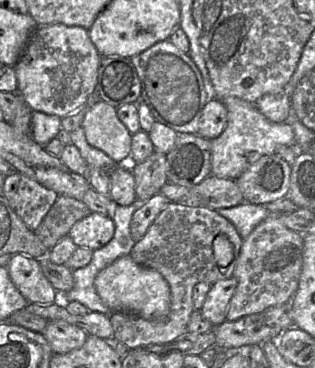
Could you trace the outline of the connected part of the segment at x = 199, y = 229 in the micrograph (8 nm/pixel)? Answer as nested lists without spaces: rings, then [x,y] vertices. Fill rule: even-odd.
[[[170,202],[153,221],[144,237],[135,243],[129,254],[137,264],[158,271],[166,279],[171,291],[170,313],[165,319],[146,320],[133,314],[111,312],[109,317],[115,339],[129,349],[135,349],[167,344],[187,333],[190,316],[194,311],[195,285],[200,282],[214,284],[233,277],[242,243],[243,239],[235,226],[216,210]],[[220,234],[227,236],[234,249],[233,260],[227,267],[220,267],[213,254],[213,241]]]

